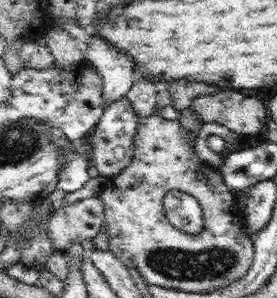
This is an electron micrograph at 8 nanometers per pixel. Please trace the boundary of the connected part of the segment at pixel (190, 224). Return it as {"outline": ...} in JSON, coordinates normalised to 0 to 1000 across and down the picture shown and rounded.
{"outline":[[[617,638],[592,661],[592,715],[603,738],[646,772],[708,792],[736,758],[729,698],[682,648]]]}

